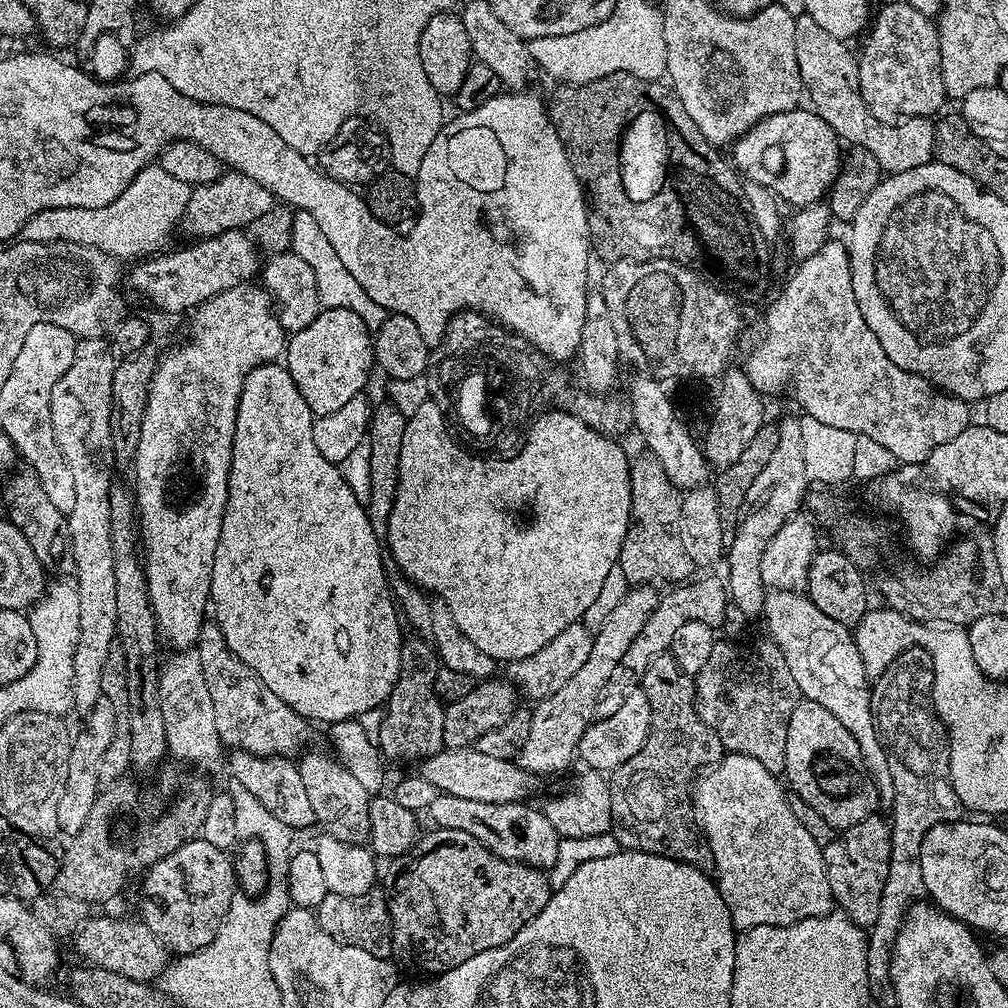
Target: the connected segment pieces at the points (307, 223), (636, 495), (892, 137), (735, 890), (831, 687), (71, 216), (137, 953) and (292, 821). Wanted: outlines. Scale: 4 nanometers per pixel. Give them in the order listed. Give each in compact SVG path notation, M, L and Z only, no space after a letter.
M296 212L293 215L290 251L298 258L302 258L302 262L307 262L310 270L314 270L314 282L318 282L321 309L354 310L354 314L358 314L358 318L362 318L362 322L366 322L369 330L378 329L382 326L382 322L386 322L389 312L382 306L378 306L378 302L374 302L374 298L370 298L370 294L366 294L366 290L362 290L362 286L358 286L354 274L350 274L350 270L346 270L346 266L342 266L338 254L334 254L334 246L330 246L330 242L326 242L326 234L322 234L322 230L318 230L318 222L310 214Z
M644 450L641 456L631 457L628 469L630 470L630 502L632 513L626 530L626 538L622 542L622 550L618 567L622 574L626 574L629 585L644 586L655 576L684 576L694 568L691 558L686 554L686 546L682 540L682 492L676 483L668 477L655 454Z
M806 14L796 16L796 53L800 67L800 83L807 99L808 96L812 99L811 107L836 131L837 136L847 143L849 140L849 145L865 148L870 154L874 154L874 158L885 173L905 172L929 163L933 159L936 147L935 123L926 116L915 116L894 124L884 124L878 118L874 118L874 114L870 114L864 99L860 97L860 62L857 53L855 51L852 53L848 47L845 41L834 38L834 34L822 30L822 26L814 22L814 18Z
M728 752L711 765L691 789L692 811L714 858L716 887L726 902L726 910L730 910L732 925L737 930L763 924L797 924L806 918L825 916L834 908L823 847L814 842L814 838L810 838L810 830L806 830L806 826L794 818L794 810L790 810L788 805L785 785L781 781L780 785L776 780L779 779L770 770L766 770L758 758Z
M775 590L764 597L762 620L768 623L767 635L782 650L786 666L790 666L790 674L794 674L794 682L798 682L801 697L818 702L818 706L826 706L826 710L830 710L830 714L834 714L834 718L854 734L858 750L862 750L862 758L880 792L880 804L891 805L896 798L894 768L878 731L874 692L871 687L868 689L870 673L849 625L834 622L834 618L822 614L807 595Z
M149 166L141 170L110 202L101 208L47 208L34 214L24 229L23 239L30 242L49 244L51 240L69 240L75 244L85 244L105 252L110 258L121 256L124 260L135 261L145 254L156 254L168 240L172 227L185 219L192 188L186 182L166 174L159 166Z
M95 916L85 920L74 933L76 952L84 959L81 961L93 968L105 968L141 982L152 982L162 975L170 963L170 953L159 938L148 932L147 926L135 919L115 920L112 916Z
M232 750L227 753L228 768L232 771L232 780L246 786L274 818L280 818L286 826L293 830L313 827L316 824L314 809L306 795L306 786L302 782L299 767L287 756L251 756L248 752Z

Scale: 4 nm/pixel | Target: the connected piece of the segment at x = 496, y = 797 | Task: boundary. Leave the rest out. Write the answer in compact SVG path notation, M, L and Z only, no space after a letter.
M475 746L470 748L446 748L441 752L428 756L419 765L418 775L426 778L426 782L434 782L437 793L454 798L470 798L473 802L498 802L499 804L519 804L529 799L528 795L536 788L537 777L521 768L519 763L502 758L493 758L480 753Z

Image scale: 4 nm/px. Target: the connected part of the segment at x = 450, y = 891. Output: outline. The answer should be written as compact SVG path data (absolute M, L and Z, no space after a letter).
M433 827L431 831L425 836L423 833L412 845L412 849L393 863L396 865L392 868L392 881L389 882L388 888L386 887L386 899L392 919L392 956L401 965L403 965L402 963L413 964L418 971L424 972L420 974L439 974L454 966L462 966L462 962L466 962L466 958L474 958L474 954L482 954L482 950L490 950L510 942L510 938L514 938L514 934L518 934L518 930L522 930L522 926L529 924L544 909L554 891L549 877L541 869L502 859L501 856L494 854L486 846L482 846L482 842L478 842L478 838L466 834L466 830L446 830L445 828Z

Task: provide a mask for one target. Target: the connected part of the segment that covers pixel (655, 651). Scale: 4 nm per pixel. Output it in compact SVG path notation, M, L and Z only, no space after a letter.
M704 576L701 580L696 580L693 584L684 584L681 588L676 588L673 592L668 592L659 597L656 601L656 608L646 618L646 626L642 626L642 634L630 642L630 650L622 654L622 662L614 666L614 674L610 674L610 682L600 691L600 697L596 703L596 716L609 716L626 702L626 698L634 686L639 685L644 679L646 670L650 662L654 662L659 656L665 655L671 649L672 639L681 626L686 626L686 622L706 622L713 630L719 629L719 624L723 622L724 615L730 612L730 597L723 579L716 576Z

